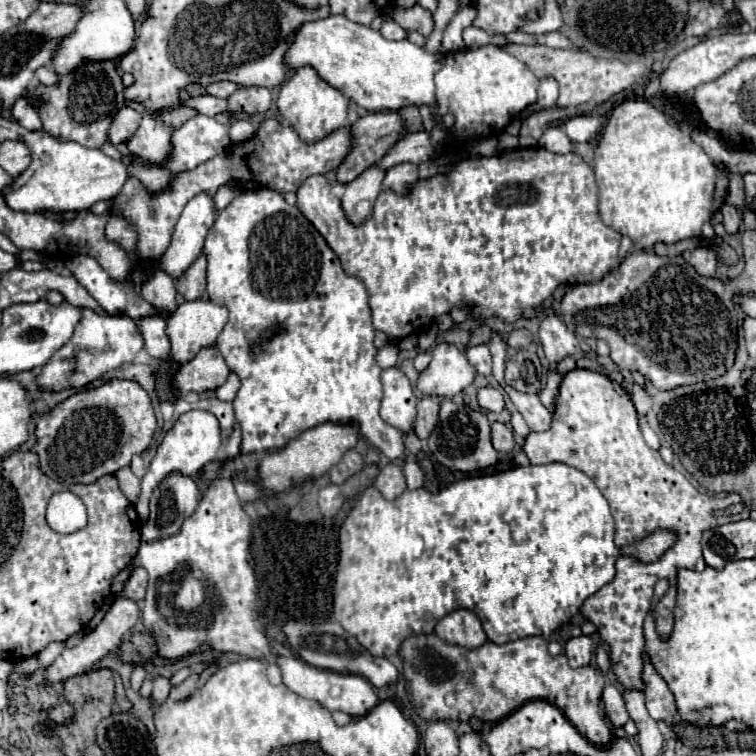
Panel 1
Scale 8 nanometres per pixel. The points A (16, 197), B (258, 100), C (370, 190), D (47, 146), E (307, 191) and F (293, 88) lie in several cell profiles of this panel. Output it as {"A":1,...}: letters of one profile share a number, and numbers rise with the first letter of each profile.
{"A":1,"B":2,"C":3,"D":1,"E":4,"F":5}

